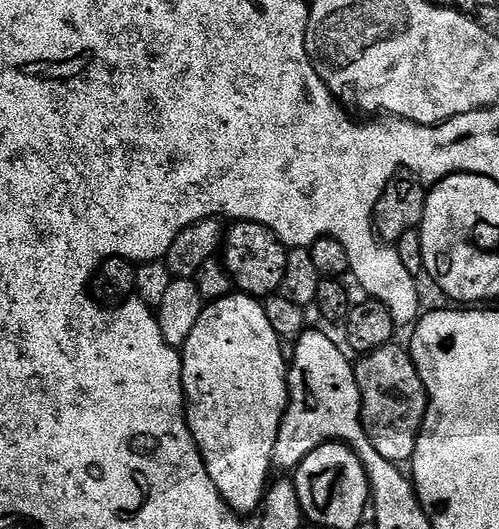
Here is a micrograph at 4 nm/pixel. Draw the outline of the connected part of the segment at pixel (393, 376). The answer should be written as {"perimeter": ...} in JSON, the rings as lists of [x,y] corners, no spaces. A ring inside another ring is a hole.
{"perimeter":[[[393,342],[382,346],[373,352],[365,352],[355,361],[356,381],[360,391],[360,420],[364,423],[364,433],[368,440],[386,458],[386,462],[397,466],[415,461],[416,447],[420,431],[426,418],[428,409],[428,391],[422,382],[422,378],[416,369],[416,363],[412,361],[412,353],[407,347],[399,348],[399,343]]]}

